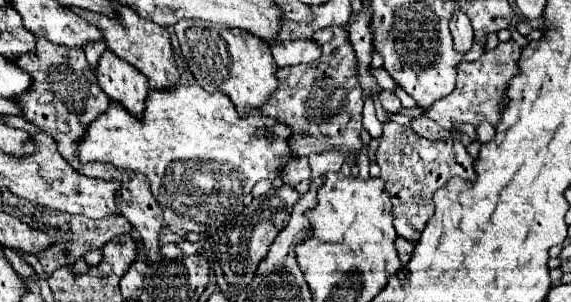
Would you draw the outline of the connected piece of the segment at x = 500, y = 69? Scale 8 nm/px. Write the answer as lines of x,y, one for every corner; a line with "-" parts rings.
511,41
499,43
495,49
485,51
477,61
459,63
455,91
435,101
431,107
423,109
423,113
425,117
437,121
443,129
453,129
459,123
477,125
481,121
489,121
497,125
503,111
503,91
515,73
517,73
517,67
511,65

